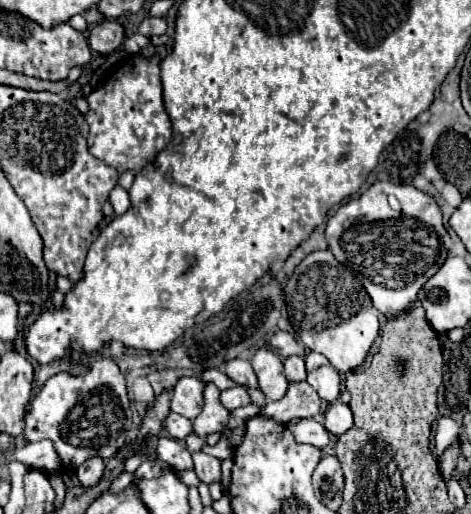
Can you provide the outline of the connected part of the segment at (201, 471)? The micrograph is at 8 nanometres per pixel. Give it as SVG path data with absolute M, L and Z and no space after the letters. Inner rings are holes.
M202 451L194 453L192 457L194 457L194 471L196 471L196 475L200 477L202 483L210 485L214 481L220 481L220 477L222 477L220 475L220 459L206 455Z

